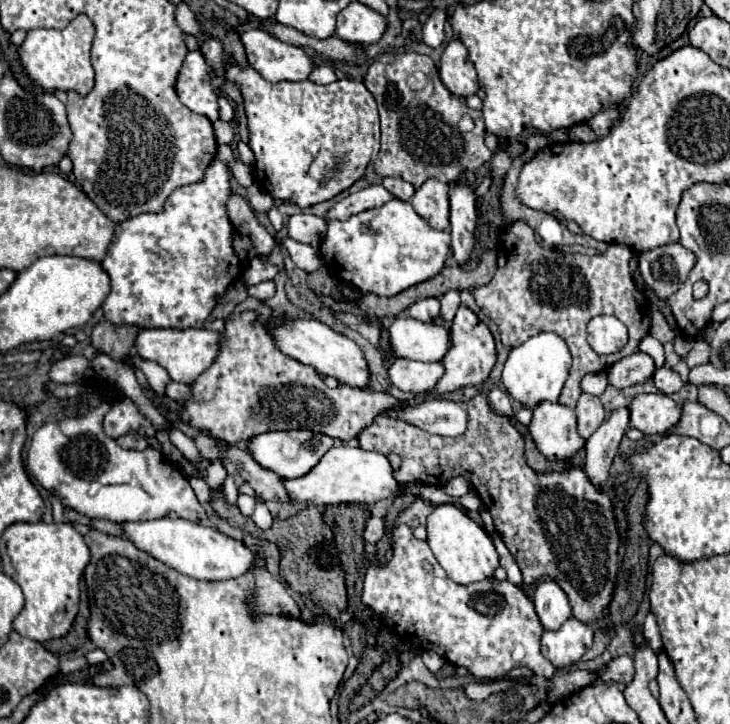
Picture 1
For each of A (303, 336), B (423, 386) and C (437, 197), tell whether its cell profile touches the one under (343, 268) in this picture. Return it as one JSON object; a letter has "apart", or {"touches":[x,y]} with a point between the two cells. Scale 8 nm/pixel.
{"A":"apart","B":"apart","C":{"touches":[425,218]}}

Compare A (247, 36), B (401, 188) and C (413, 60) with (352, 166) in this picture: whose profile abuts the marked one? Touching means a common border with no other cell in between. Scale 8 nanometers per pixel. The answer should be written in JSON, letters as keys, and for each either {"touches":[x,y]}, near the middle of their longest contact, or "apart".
{"A":{"touches":[271,81]},"B":"apart","C":{"touches":[371,94]}}

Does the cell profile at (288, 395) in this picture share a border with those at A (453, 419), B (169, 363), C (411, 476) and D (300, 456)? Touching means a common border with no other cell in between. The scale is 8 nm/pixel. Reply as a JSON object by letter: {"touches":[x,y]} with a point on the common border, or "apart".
{"A":{"touches":[395,408]},"B":{"touches":[212,362]},"C":{"touches":[370,424]},"D":{"touches":[295,429]}}

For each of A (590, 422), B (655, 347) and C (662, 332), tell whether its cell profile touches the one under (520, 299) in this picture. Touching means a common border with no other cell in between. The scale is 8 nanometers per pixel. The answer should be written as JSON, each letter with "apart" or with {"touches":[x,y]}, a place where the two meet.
{"A":{"touches":[577,400]},"B":{"touches":[640,340]},"C":{"touches":[650,320]}}

